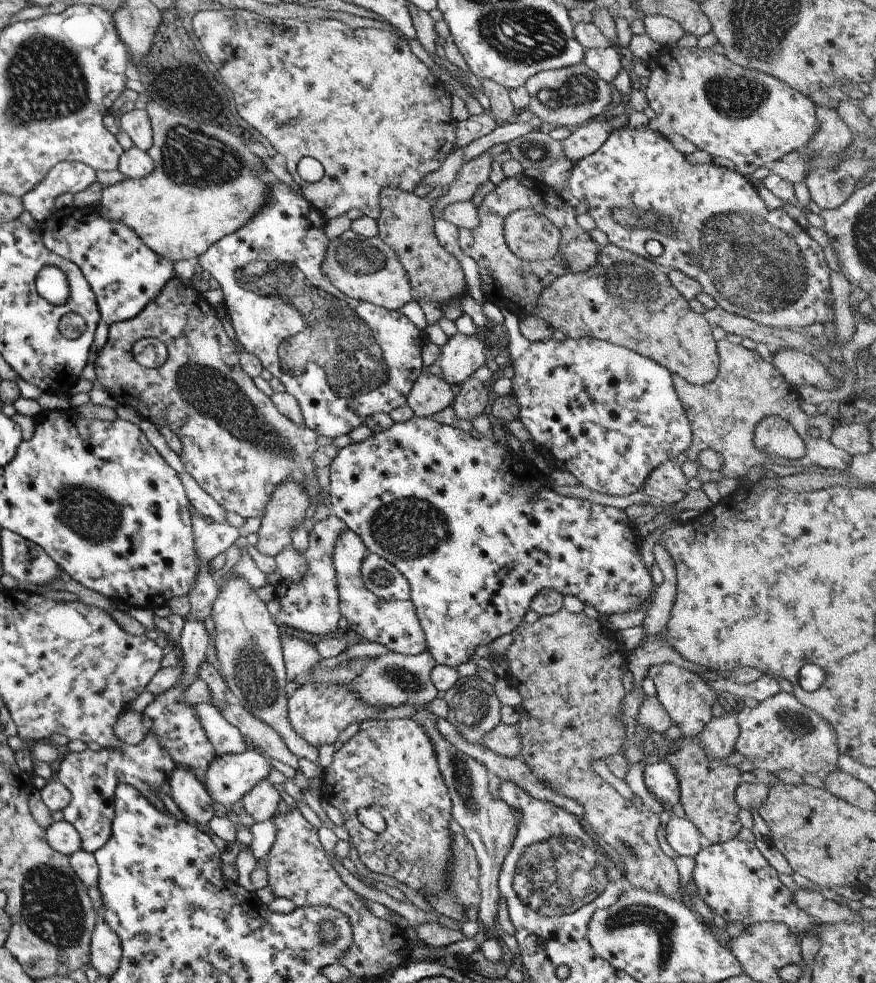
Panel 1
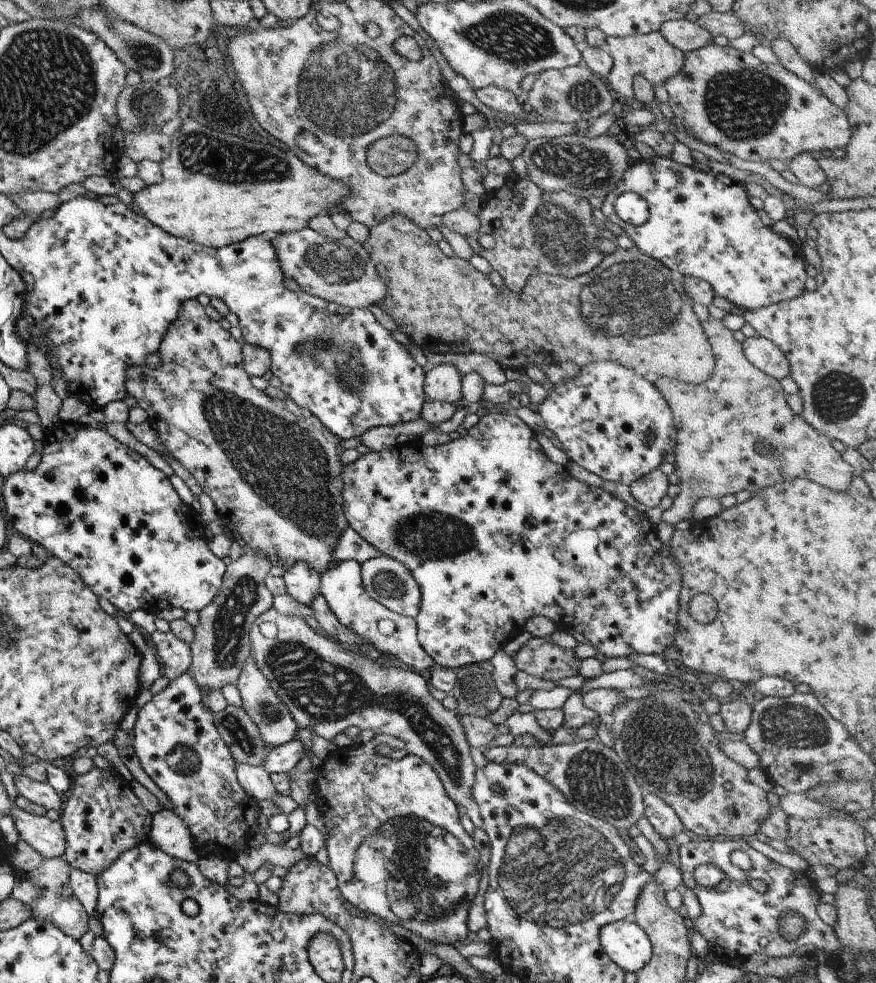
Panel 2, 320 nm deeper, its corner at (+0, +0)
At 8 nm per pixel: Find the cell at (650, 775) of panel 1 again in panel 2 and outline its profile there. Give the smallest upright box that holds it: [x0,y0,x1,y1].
[642,794,684,839]

